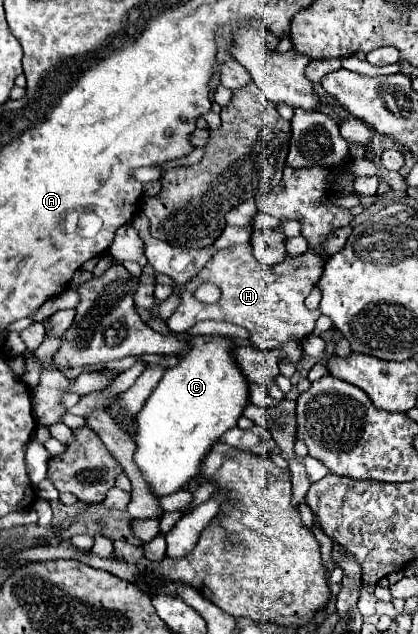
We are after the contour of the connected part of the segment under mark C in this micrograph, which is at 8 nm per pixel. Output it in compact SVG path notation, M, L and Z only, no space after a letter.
M197 337L189 343L189 351L185 357L179 359L179 365L167 369L151 397L147 399L145 407L139 411L135 425L137 431L133 435L135 453L133 463L137 465L139 473L147 481L147 489L155 497L171 495L183 489L191 479L197 479L201 473L201 465L207 453L213 449L215 441L233 427L237 427L237 419L243 413L243 407L249 403L249 385L231 357L231 345L219 337Z

